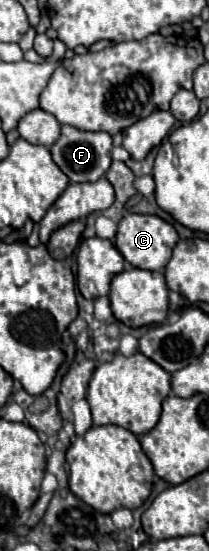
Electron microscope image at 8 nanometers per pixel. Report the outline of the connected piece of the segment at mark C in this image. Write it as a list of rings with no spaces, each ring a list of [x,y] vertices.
[[[126,214],[118,222],[118,234],[116,234],[116,248],[122,252],[124,260],[130,262],[136,268],[142,270],[162,270],[170,256],[172,248],[178,242],[178,232],[174,230],[172,224],[158,216],[148,216],[148,214]]]

